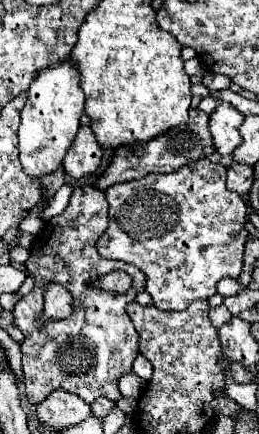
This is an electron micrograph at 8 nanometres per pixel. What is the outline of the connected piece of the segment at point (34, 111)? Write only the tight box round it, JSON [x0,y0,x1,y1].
[18,61,84,177]

